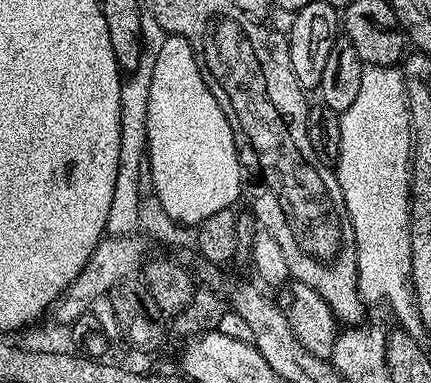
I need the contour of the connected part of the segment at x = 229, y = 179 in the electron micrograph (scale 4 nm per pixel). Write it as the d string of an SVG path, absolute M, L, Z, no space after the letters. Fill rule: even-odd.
M165 36L162 43L162 51L158 51L156 62L154 63L154 76L150 78L150 107L146 107L146 131L148 132L148 152L146 157L147 168L152 168L152 181L150 177L150 189L155 193L160 201L162 208L170 215L170 219L177 224L185 227L200 227L208 222L210 215L218 215L218 211L223 209L232 209L235 201L242 197L242 168L240 166L240 156L236 153L236 144L234 143L234 131L230 131L230 123L226 119L226 115L222 111L222 107L218 107L218 99L214 99L214 95L210 91L210 87L205 83L202 71L196 62L194 51L190 47L190 43L186 43L186 39Z

